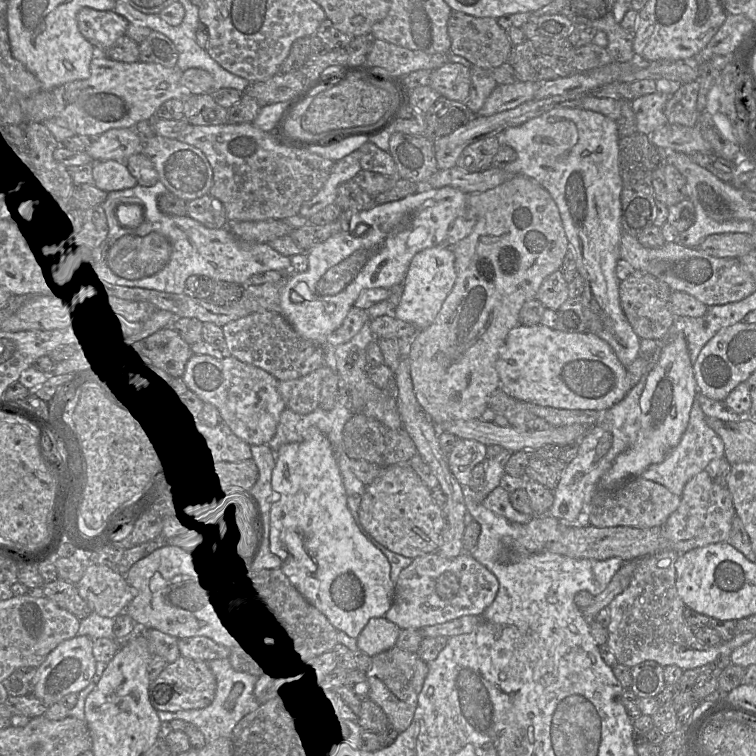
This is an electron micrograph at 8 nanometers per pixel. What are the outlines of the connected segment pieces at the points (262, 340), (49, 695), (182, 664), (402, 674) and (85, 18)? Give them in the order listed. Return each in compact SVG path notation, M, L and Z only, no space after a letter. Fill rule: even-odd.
M258 311L221 326L229 356L260 368L278 381L305 376L325 365L325 350L301 337L277 312Z
M76 635L61 642L37 668L33 694L47 707L60 702L66 695L79 693L86 688L96 673L96 659L93 655L94 640L88 636Z
M180 656L169 664L156 680L150 682L149 695L158 711L177 712L209 706L215 699L216 689L216 678L207 661Z
M396 646L371 658L371 665L365 673L369 684L368 699L383 710L390 727L396 733L401 733L412 722L418 694L428 672L428 665L416 652L408 652Z
M84 7L77 14L77 24L80 33L95 47L95 51L106 53L126 34L129 22L113 10Z

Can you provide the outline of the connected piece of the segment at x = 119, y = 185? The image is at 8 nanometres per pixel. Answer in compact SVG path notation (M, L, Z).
M115 160L92 162L93 184L109 193L134 187L136 179L128 171L125 162Z

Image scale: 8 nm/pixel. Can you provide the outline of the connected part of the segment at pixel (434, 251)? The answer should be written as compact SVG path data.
M447 243L418 252L410 262L403 281L400 301L393 309L392 315L413 324L418 330L428 327L435 320L451 292L456 278L454 252Z

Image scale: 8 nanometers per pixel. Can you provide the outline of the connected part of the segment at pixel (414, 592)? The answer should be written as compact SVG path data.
M437 552L412 560L394 584L394 596L385 618L401 630L422 629L467 615L482 615L493 602L498 591L496 577L469 553L463 552L453 559L441 557Z

